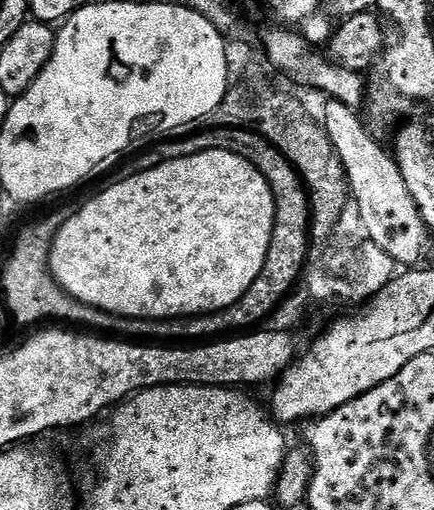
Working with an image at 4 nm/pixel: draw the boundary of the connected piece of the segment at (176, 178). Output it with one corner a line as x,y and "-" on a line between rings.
204,150
200,154
169,160
152,170
144,170
140,174
127,176
119,181
119,184
104,189
95,200
88,201
75,216
67,215
62,221
62,229
49,245
50,272
69,296
88,306
99,308
102,312
111,312
112,315
127,320
173,320
205,316
211,312
222,312
240,302
240,298
244,298
252,282
256,282
260,270
264,270
276,218
276,206
270,184
252,161
228,150

